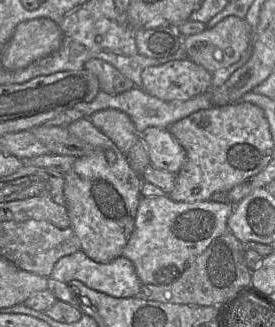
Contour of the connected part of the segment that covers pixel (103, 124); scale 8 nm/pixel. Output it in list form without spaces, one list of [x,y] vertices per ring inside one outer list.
[[[101,110],[92,114],[89,119],[126,156],[141,137],[130,117],[122,111]]]

